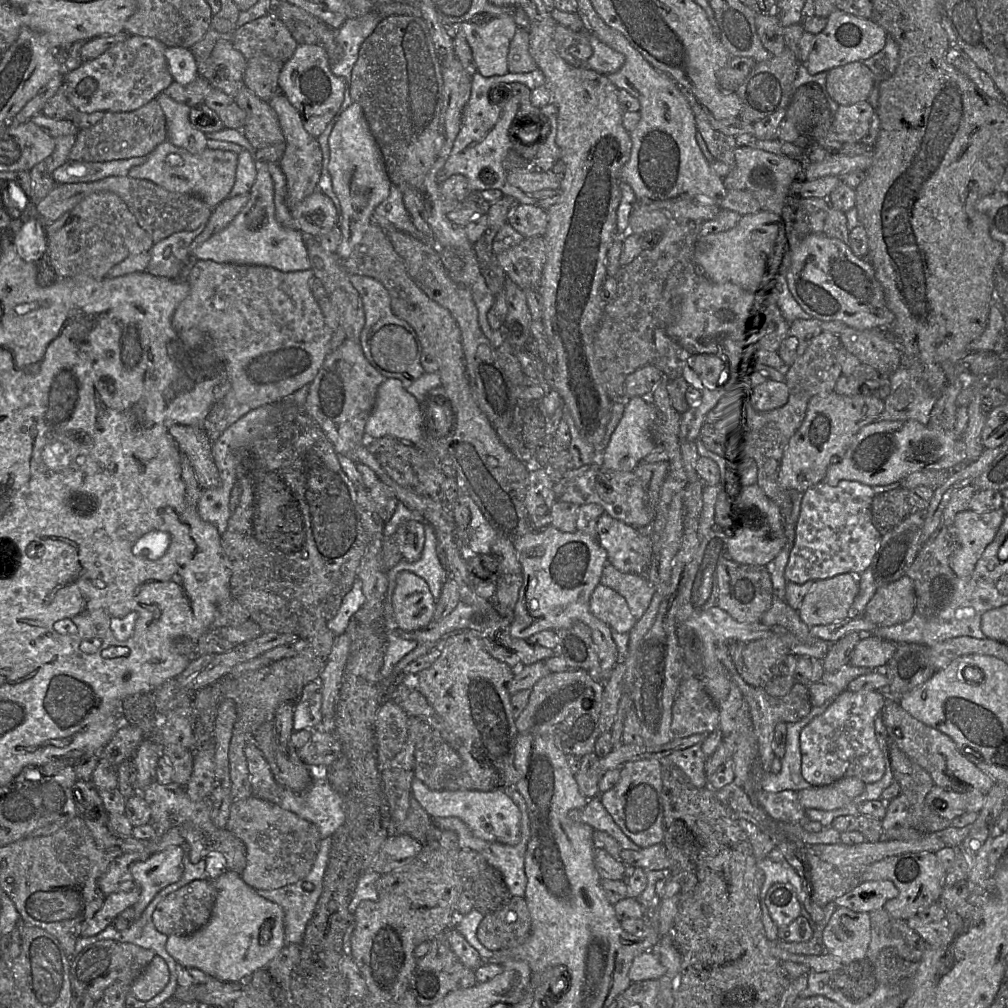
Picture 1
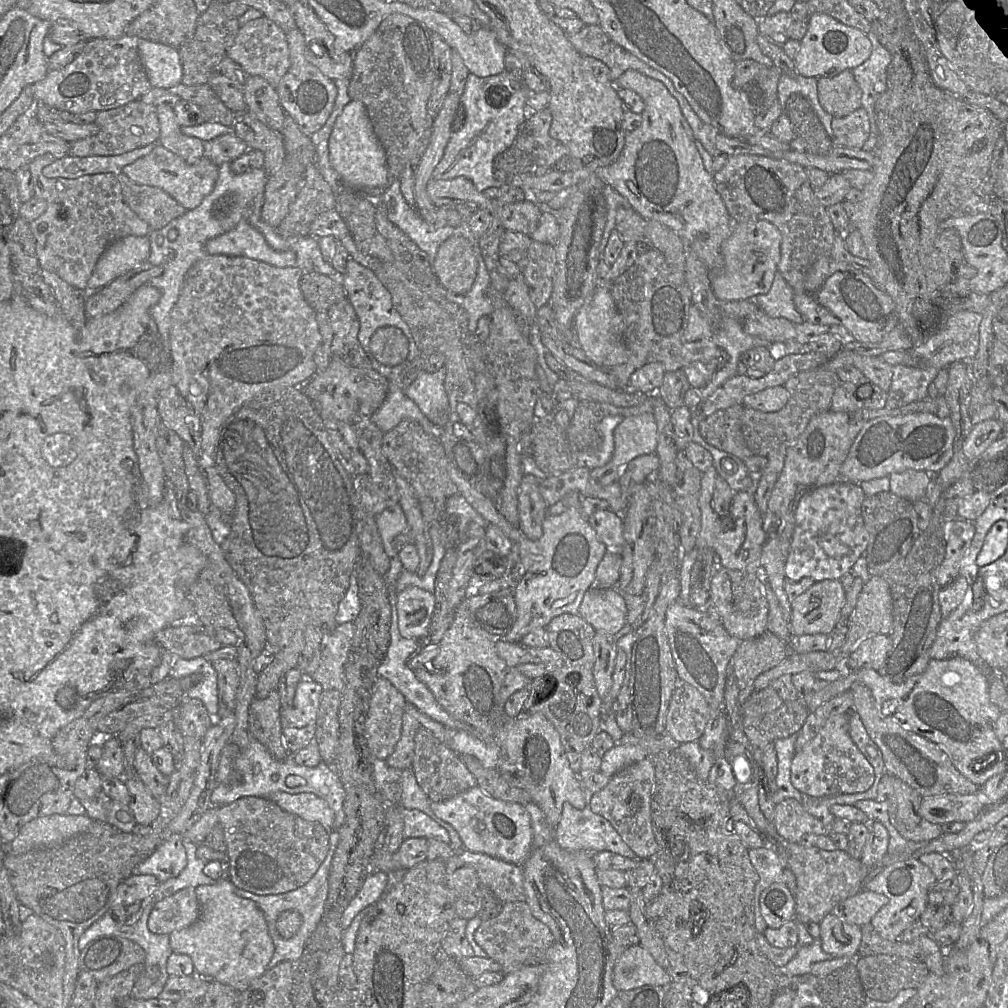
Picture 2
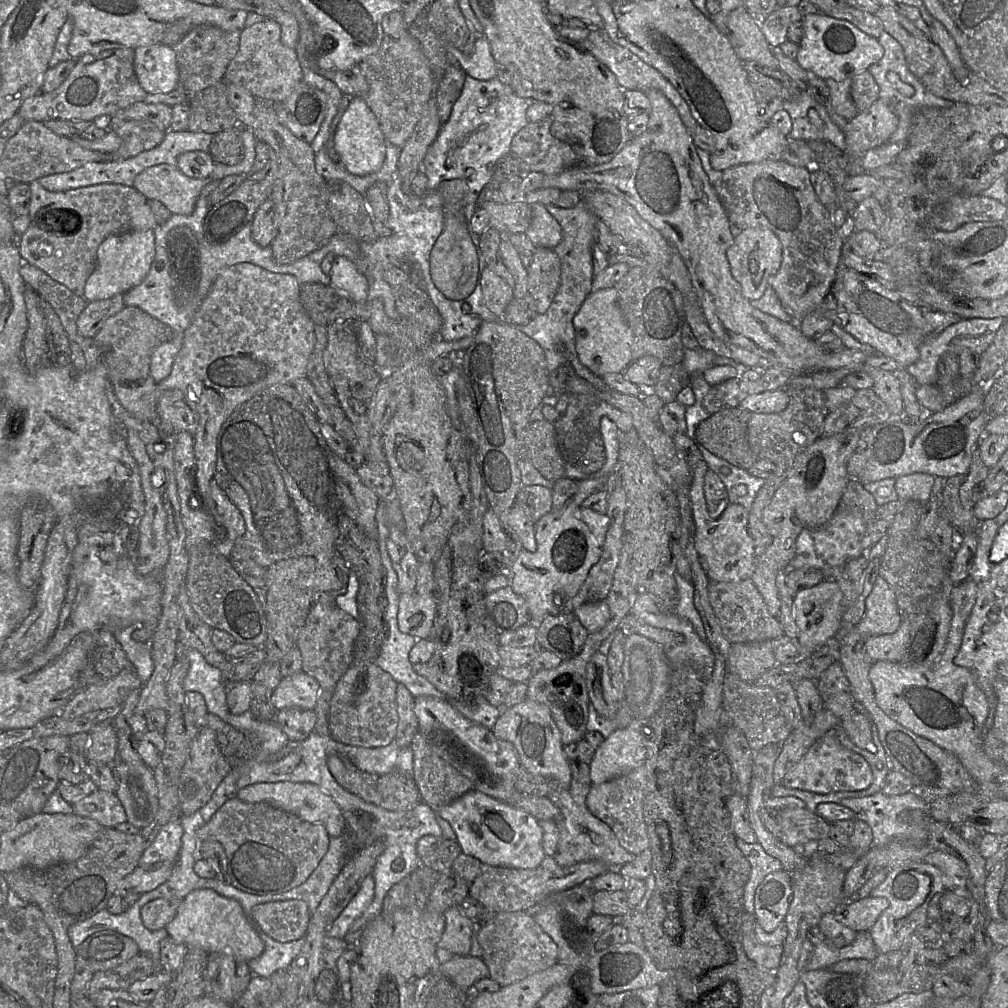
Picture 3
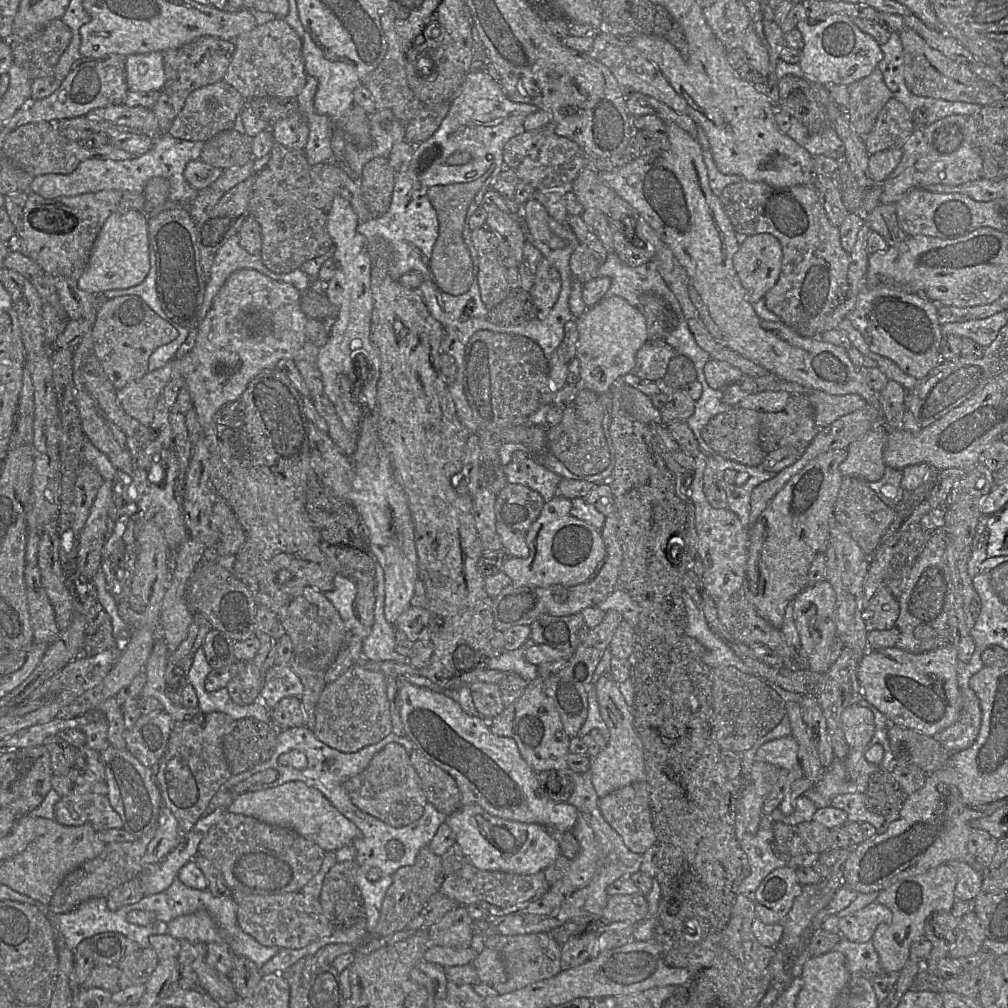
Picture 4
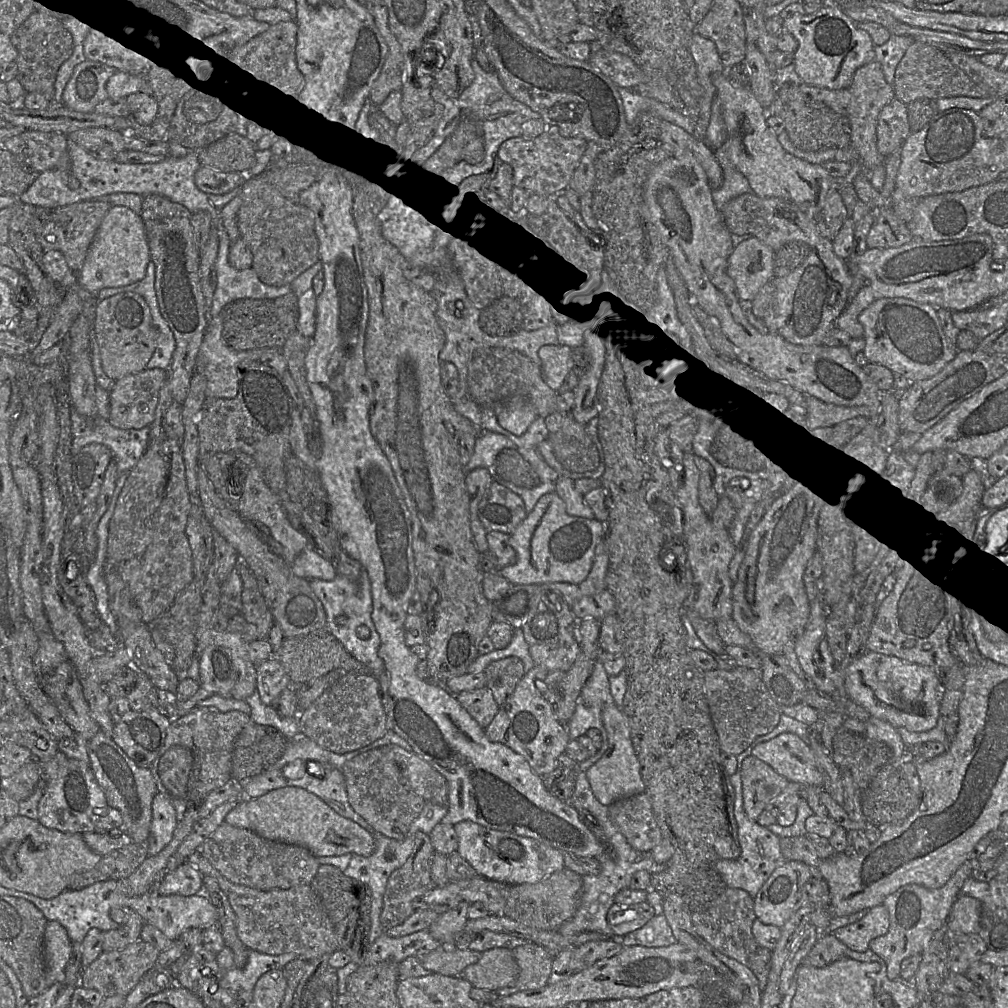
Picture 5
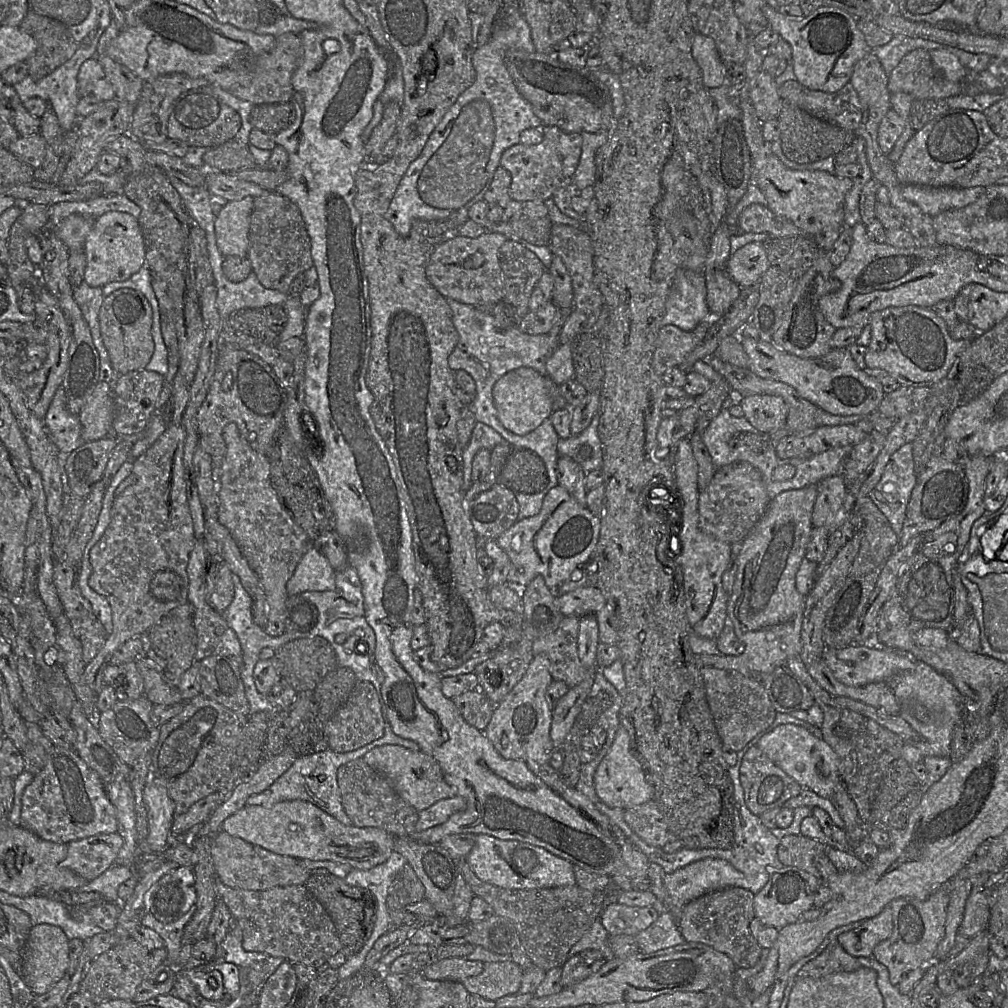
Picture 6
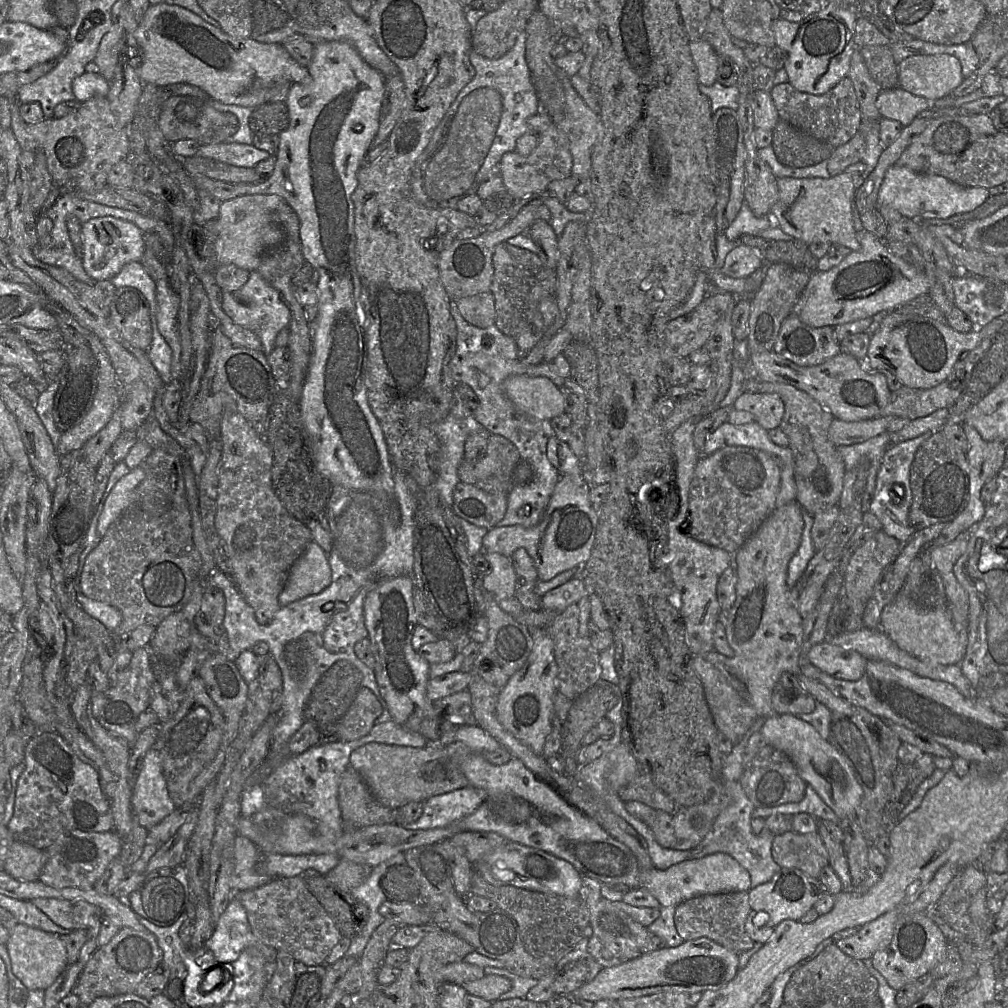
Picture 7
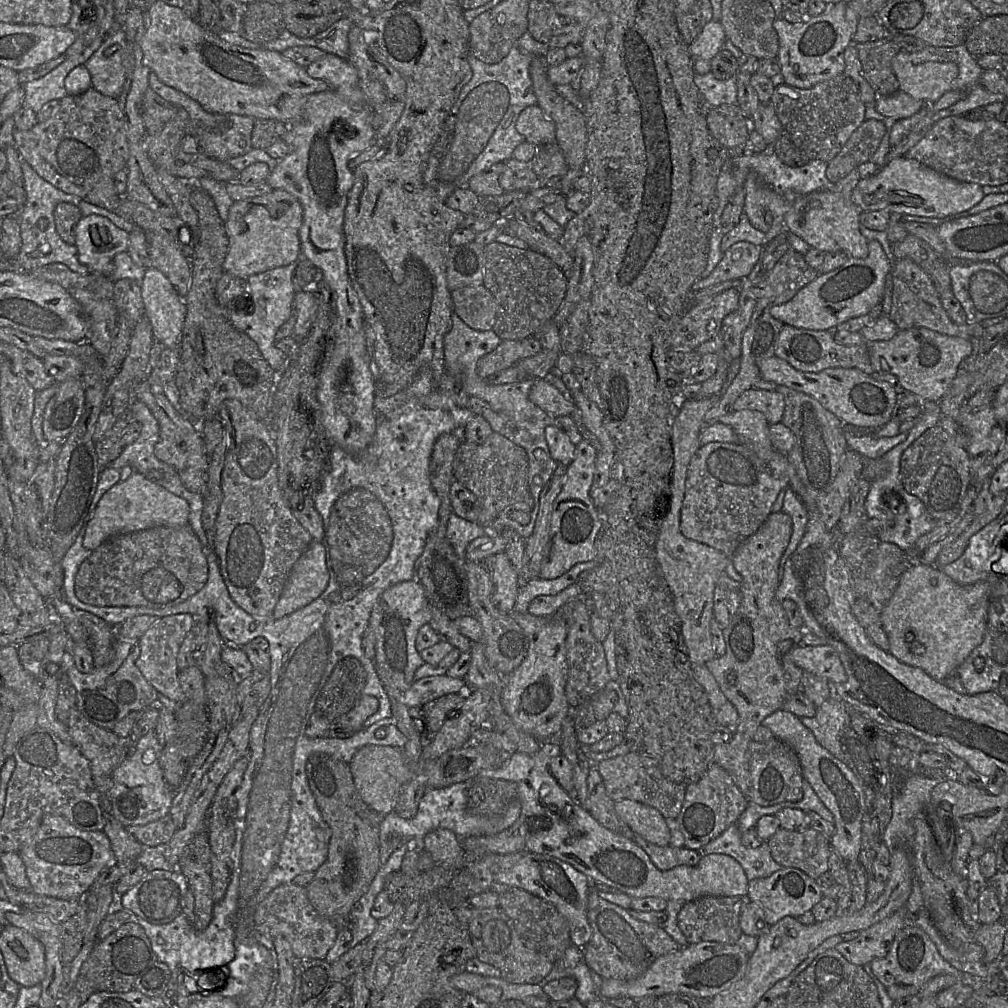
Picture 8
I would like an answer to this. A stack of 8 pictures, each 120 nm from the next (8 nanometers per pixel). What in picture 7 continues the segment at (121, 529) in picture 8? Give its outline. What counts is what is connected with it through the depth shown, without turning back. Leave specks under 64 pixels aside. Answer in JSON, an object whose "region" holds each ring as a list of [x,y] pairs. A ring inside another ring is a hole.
{"region":[[[136,467],[116,482],[98,518],[97,533],[100,537],[103,537],[109,526],[134,504],[135,490],[144,477],[144,471]]]}

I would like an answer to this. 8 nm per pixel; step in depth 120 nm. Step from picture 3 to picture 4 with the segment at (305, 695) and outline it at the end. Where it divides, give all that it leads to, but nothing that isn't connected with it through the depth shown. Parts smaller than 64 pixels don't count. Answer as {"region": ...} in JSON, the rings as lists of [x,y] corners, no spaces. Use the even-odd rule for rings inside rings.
{"region":[[[274,664],[264,676],[260,699],[269,709],[273,709],[281,699],[300,698],[302,693],[301,680],[291,666]]]}

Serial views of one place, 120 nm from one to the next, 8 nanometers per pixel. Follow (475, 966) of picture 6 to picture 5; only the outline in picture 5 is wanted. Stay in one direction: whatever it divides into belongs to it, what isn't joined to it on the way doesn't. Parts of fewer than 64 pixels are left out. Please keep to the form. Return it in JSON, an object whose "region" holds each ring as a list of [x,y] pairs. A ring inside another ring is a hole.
{"region":[[[440,946],[421,957],[423,968],[446,976],[461,976],[463,970],[476,963],[482,953],[454,947]]]}

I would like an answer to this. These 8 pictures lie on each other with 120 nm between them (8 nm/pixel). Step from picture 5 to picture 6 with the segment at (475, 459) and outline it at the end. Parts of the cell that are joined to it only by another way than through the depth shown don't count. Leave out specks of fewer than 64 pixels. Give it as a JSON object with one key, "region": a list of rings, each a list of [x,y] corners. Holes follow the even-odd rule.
{"region":[[[477,422],[468,445],[463,449],[463,485],[462,488],[466,491],[471,485],[471,471],[472,461],[475,454],[481,450],[486,449],[491,451],[496,445],[504,442],[501,437],[490,426]]]}

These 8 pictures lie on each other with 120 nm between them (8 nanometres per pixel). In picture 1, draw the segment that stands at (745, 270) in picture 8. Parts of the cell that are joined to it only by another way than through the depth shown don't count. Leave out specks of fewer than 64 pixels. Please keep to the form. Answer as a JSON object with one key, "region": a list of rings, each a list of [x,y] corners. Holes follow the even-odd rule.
{"region":[[[760,210],[743,215],[739,222],[727,231],[699,237],[694,246],[693,259],[696,266],[712,282],[731,282],[743,289],[764,289],[775,280],[785,252],[785,228],[781,218],[772,212]]]}

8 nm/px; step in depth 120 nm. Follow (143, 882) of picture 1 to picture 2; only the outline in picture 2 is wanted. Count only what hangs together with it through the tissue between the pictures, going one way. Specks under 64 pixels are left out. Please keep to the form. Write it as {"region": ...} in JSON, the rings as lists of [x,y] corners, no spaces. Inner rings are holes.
{"region":[[[172,834],[132,869],[134,875],[153,875],[160,883],[176,877],[186,866],[187,857],[182,834]]]}

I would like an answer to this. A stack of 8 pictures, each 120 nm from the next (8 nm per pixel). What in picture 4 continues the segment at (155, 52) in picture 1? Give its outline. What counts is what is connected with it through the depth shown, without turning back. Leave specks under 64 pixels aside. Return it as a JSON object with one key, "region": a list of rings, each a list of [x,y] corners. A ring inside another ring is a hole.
{"region":[[[111,54],[103,58],[80,58],[76,60],[59,88],[42,100],[31,100],[19,109],[6,123],[13,131],[23,125],[37,122],[56,123],[62,120],[84,117],[91,111],[114,104],[122,104],[129,90],[126,80],[127,56]]]}

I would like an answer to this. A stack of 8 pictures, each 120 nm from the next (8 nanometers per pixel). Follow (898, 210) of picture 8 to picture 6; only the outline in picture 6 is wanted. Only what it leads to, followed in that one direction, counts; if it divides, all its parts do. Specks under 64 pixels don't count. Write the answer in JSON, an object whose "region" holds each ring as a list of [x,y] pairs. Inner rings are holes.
{"region":[[[902,185],[903,197],[918,205],[920,209],[932,218],[939,213],[965,207],[977,200],[977,198],[984,193],[986,187],[977,186],[972,188],[957,188],[957,187],[931,187],[921,185]]]}

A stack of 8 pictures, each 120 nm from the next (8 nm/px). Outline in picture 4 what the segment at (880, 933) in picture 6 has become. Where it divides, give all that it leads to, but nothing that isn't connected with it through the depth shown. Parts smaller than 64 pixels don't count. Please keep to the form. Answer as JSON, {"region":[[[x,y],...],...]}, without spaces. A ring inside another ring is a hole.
{"region":[[[875,901],[853,914],[840,918],[839,934],[849,941],[865,943],[872,940],[880,924],[890,924],[891,921],[891,910]]]}

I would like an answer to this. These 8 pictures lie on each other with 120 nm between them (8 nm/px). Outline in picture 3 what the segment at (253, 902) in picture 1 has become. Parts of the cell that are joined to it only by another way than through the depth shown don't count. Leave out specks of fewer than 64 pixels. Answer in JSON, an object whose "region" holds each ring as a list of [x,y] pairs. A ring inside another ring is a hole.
{"region":[[[206,888],[190,892],[165,929],[169,937],[187,947],[199,948],[208,954],[230,953],[245,962],[258,958],[265,948],[262,934],[244,913],[241,904]]]}

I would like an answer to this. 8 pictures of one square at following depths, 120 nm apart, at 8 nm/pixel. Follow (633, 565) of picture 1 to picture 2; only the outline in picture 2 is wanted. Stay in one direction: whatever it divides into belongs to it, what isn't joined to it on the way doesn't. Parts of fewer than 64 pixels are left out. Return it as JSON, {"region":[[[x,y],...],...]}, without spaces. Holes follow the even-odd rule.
{"region":[[[598,511],[587,522],[610,553],[621,555],[624,548],[623,516],[613,511]]]}

